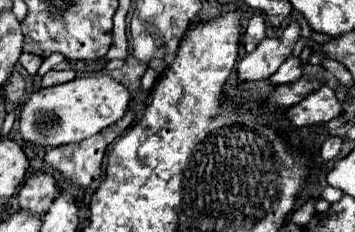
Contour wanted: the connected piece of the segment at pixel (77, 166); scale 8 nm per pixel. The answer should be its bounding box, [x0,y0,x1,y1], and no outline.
[43,114,133,186]

